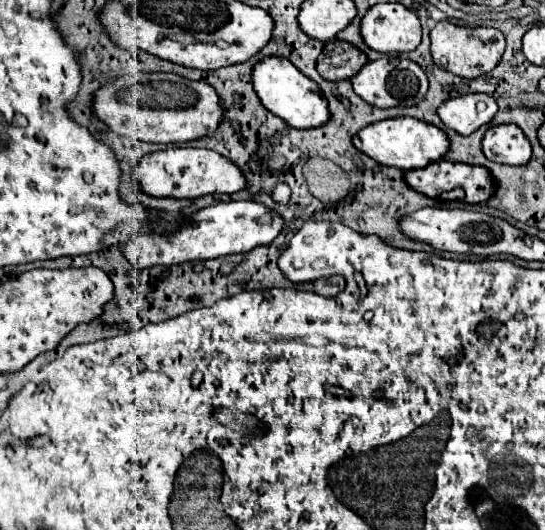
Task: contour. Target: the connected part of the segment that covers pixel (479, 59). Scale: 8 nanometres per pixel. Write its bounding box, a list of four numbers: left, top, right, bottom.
[431,21,505,79]

